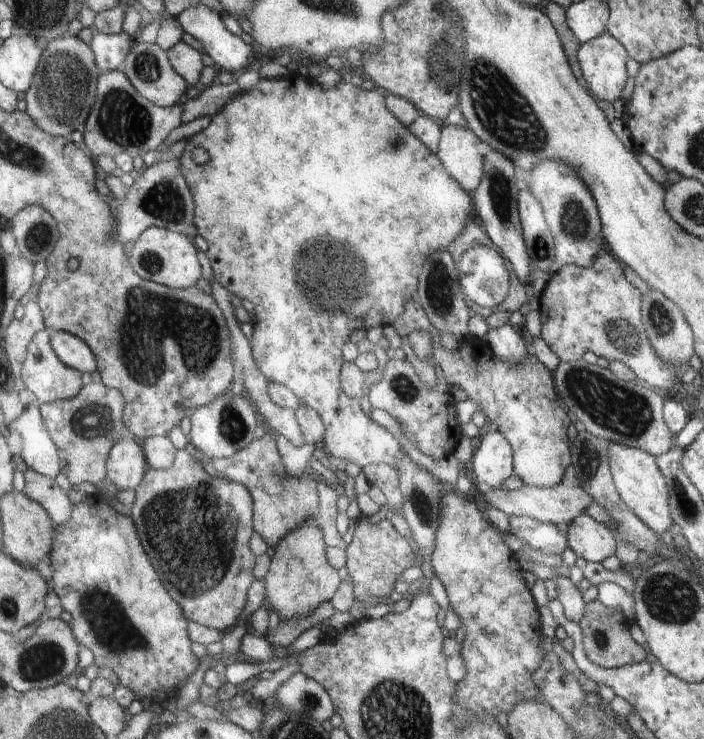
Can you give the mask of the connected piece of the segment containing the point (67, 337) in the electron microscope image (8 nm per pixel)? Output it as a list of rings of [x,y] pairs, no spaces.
[[[54,331],[51,340],[56,353],[68,367],[90,375],[98,370],[98,358],[88,347],[88,342],[80,336],[65,331]]]

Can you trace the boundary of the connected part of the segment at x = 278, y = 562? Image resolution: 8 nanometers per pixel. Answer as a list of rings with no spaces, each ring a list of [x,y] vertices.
[[[314,518],[300,522],[296,530],[292,530],[276,546],[263,580],[266,584],[265,605],[270,612],[274,611],[280,616],[281,622],[307,618],[334,596],[340,586],[340,578],[336,568],[328,562],[328,546],[324,541],[322,528],[316,526]]]

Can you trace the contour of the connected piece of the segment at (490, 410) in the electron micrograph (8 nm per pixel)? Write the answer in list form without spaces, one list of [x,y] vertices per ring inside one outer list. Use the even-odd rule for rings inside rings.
[[[411,299],[406,305],[400,318],[392,322],[401,338],[401,347],[406,355],[405,359],[412,362],[412,348],[408,336],[414,330],[424,330],[432,338],[432,358],[430,364],[435,363],[440,368],[442,376],[450,386],[461,389],[467,394],[468,400],[476,404],[487,421],[492,422],[493,428],[511,443],[515,452],[516,475],[522,478],[524,485],[552,488],[557,486],[564,476],[564,470],[570,466],[570,448],[568,448],[568,426],[570,418],[562,410],[560,400],[554,390],[552,374],[538,362],[535,355],[526,356],[522,366],[512,366],[502,358],[495,356],[489,344],[472,342],[462,338],[456,342],[456,348],[446,349],[441,344],[441,335],[434,323],[428,319],[427,312],[420,304]]]

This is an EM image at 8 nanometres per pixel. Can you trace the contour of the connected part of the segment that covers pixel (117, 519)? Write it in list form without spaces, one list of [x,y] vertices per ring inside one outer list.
[[[91,492],[88,495],[92,498],[92,508],[88,508],[88,500],[84,502],[79,502],[74,504],[74,514],[72,514],[72,520],[66,522],[66,524],[60,524],[56,530],[56,543],[55,546],[52,546],[52,555],[51,561],[54,568],[54,591],[60,596],[62,600],[62,606],[68,613],[71,613],[73,616],[73,630],[76,634],[76,637],[79,639],[81,644],[86,644],[93,655],[93,664],[97,667],[110,668],[112,672],[116,673],[118,680],[120,680],[120,686],[129,688],[134,692],[134,699],[137,701],[144,702],[146,700],[154,700],[153,697],[158,694],[160,688],[168,688],[172,690],[172,687],[176,687],[176,684],[184,684],[186,680],[190,679],[190,674],[196,672],[198,668],[198,660],[196,656],[192,654],[190,650],[190,640],[188,636],[190,632],[186,632],[186,628],[190,628],[186,618],[182,616],[182,610],[178,603],[174,602],[170,598],[170,594],[166,592],[166,588],[160,584],[160,578],[158,574],[154,572],[150,560],[146,558],[142,546],[140,546],[140,540],[138,540],[138,534],[136,534],[136,526],[134,526],[134,519],[125,514],[120,514],[114,508],[110,508],[108,504],[104,501],[102,495],[99,495],[98,492]]]

